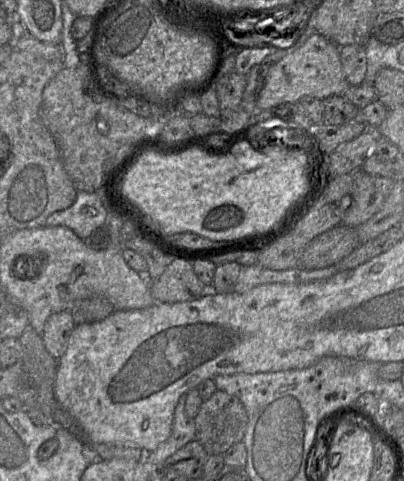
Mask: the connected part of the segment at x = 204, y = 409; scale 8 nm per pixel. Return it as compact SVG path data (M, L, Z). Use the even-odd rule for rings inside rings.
M217 389L208 400L202 402L194 423L196 440L207 453L223 454L243 440L248 415L238 397Z

